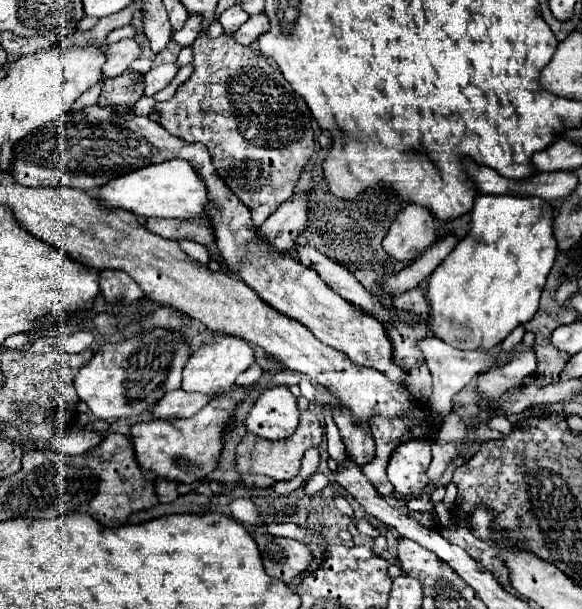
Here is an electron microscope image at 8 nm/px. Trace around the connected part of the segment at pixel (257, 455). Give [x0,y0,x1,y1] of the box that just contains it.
[237,412,323,480]

